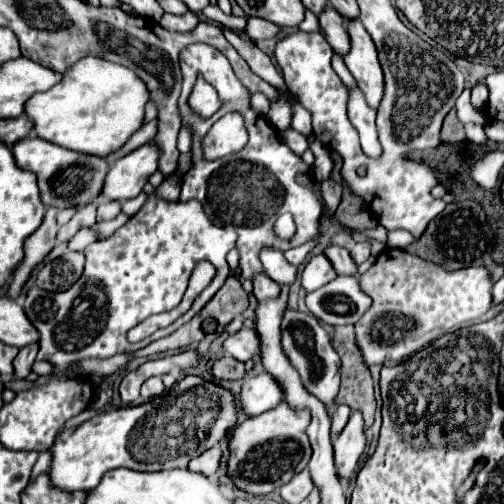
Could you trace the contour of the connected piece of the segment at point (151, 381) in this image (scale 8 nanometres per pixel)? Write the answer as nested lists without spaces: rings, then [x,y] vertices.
[[[148,378],[144,384],[142,384],[142,390],[140,390],[140,398],[138,398],[138,404],[144,404],[152,398],[158,398],[164,394],[164,384],[162,384],[162,378]]]

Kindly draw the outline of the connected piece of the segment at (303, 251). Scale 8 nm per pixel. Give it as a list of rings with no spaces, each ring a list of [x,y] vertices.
[[[316,236],[314,240],[310,240],[310,244],[304,244],[304,246],[300,246],[300,248],[288,250],[288,252],[286,252],[286,260],[288,260],[290,264],[294,264],[294,266],[300,266],[300,264],[306,260],[306,256],[310,254],[310,250],[316,246],[316,240],[318,240],[318,236]]]

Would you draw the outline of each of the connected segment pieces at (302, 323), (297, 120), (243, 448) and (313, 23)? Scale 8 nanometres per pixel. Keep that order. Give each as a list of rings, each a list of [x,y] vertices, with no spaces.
[[[287,309],[282,320],[282,346],[294,368],[300,372],[306,390],[332,410],[336,406],[334,396],[338,394],[340,386],[340,360],[320,320],[316,320],[310,313]]]
[[[300,104],[294,106],[294,122],[292,122],[292,128],[298,130],[300,134],[304,134],[304,136],[310,136],[312,134],[312,128],[310,128],[310,112],[306,112]]]
[[[280,402],[276,408],[236,424],[228,436],[228,466],[226,466],[234,486],[248,494],[262,496],[284,486],[286,482],[292,480],[292,476],[302,472],[312,454],[306,436],[308,424],[310,414],[306,410],[294,412],[286,402]]]
[[[306,10],[306,18],[302,20],[302,24],[298,26],[298,30],[304,30],[304,32],[318,32],[318,18],[314,12]]]

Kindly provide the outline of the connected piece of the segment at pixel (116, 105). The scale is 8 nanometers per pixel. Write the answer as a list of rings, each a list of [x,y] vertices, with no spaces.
[[[86,56],[74,62],[56,86],[30,96],[24,114],[32,120],[32,130],[38,138],[74,152],[104,158],[142,126],[146,102],[146,86],[134,72],[104,58]]]

